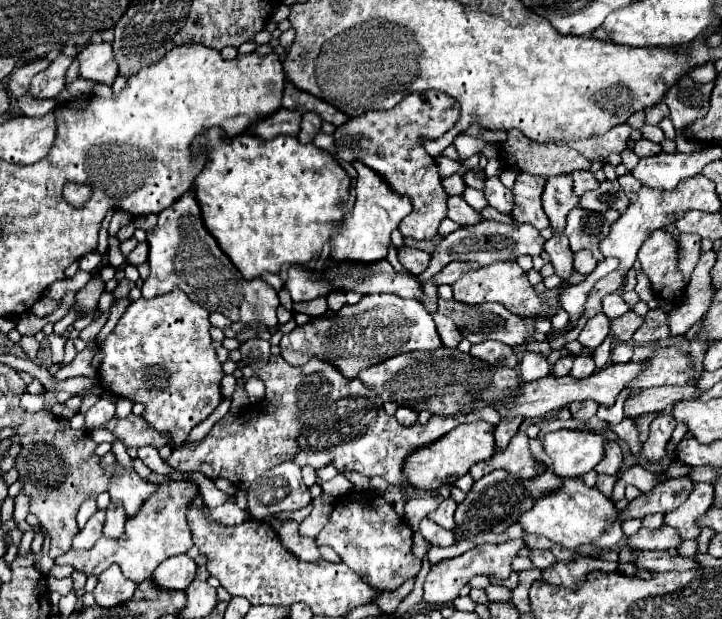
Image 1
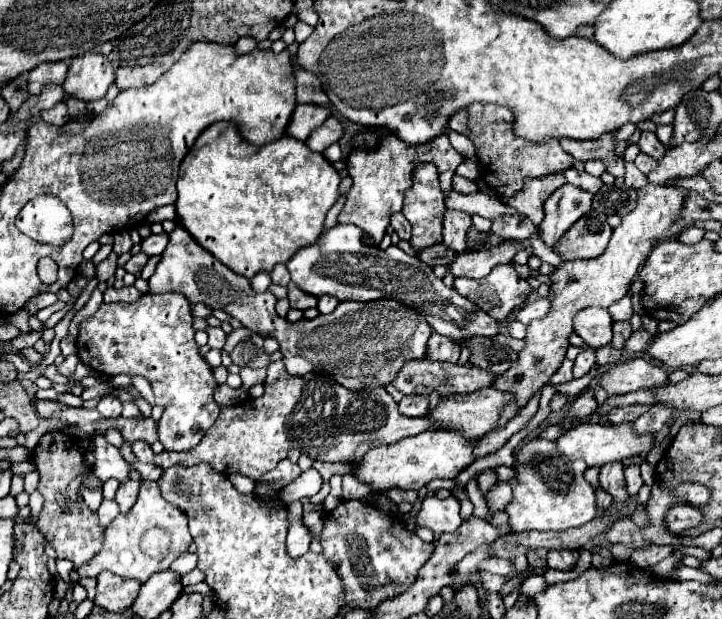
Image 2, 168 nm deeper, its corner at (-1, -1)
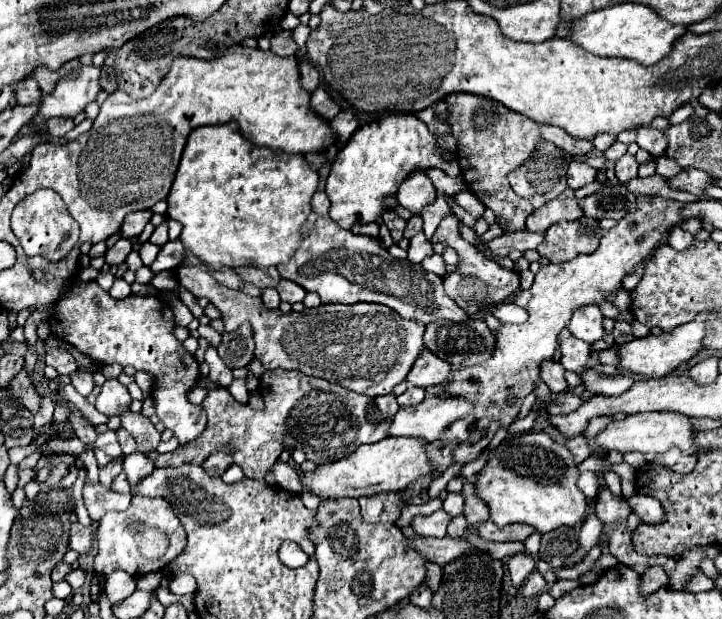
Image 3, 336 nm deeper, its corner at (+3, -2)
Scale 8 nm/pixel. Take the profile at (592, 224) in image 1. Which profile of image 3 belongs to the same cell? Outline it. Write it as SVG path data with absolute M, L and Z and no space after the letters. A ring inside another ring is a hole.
M581 216L575 222L559 222L545 232L545 240L537 248L539 256L549 262L563 264L579 254L593 254L599 246L603 230L595 218Z

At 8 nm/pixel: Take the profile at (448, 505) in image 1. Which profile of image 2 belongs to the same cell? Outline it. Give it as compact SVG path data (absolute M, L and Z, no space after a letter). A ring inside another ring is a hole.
M425 497L423 507L417 515L417 523L421 527L431 529L433 533L451 533L459 529L463 519L459 517L459 501L455 497L439 499L439 497Z

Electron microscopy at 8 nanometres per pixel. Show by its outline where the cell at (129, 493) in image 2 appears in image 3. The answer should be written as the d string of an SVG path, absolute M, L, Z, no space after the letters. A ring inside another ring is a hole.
M135 452L131 456L125 456L125 460L123 460L123 472L127 474L127 480L131 486L139 484L139 480L143 480L143 476L149 476L153 470L155 470L155 466L145 454Z

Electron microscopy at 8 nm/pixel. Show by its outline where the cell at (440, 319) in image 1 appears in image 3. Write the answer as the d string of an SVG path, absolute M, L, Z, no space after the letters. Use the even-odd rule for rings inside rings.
M423 348L421 356L415 360L409 376L407 376L407 382L411 386L433 386L433 384L441 384L447 374L451 372L451 364L449 362L443 362L439 360L431 350Z

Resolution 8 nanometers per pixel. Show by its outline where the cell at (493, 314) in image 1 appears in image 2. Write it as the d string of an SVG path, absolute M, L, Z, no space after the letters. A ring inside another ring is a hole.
M335 225L327 231L321 233L321 237L307 247L301 247L287 263L287 269L291 273L291 279L307 293L321 297L325 295L333 295L339 301L373 301L373 299L395 299L415 311L419 311L427 323L431 325L433 331L437 331L439 335L451 337L455 341L467 337L467 335L485 335L485 337L495 337L501 333L501 323L487 317L487 313L483 313L477 305L473 305L473 301L467 301L465 297L461 297L453 287L447 287L441 279L435 277L433 269L421 261L419 255L407 255L405 251L401 251L399 247L391 245L387 249L379 249L377 245L369 245L365 243L367 233L363 233L363 229L359 229L357 225Z

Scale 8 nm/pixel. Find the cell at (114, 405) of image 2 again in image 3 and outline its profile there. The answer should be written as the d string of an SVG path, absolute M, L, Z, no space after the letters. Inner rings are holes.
M107 380L101 386L95 408L107 416L117 416L123 410L127 410L129 404L131 404L131 396L129 396L127 388L123 384L119 384L117 380Z

